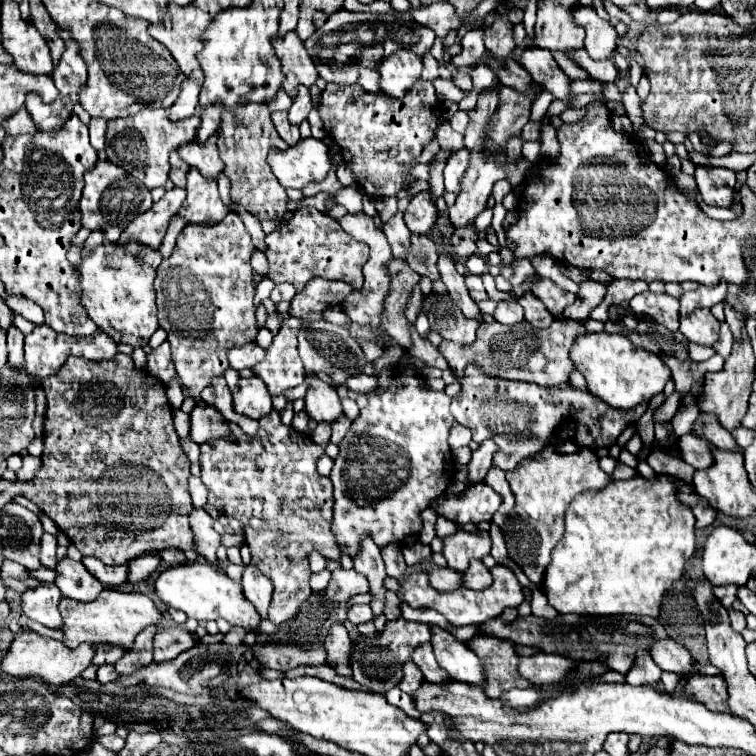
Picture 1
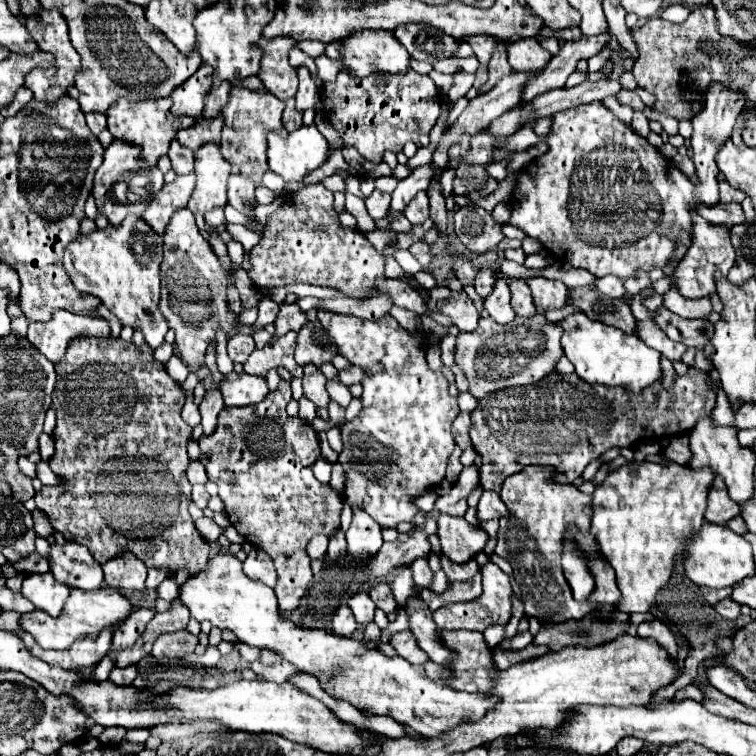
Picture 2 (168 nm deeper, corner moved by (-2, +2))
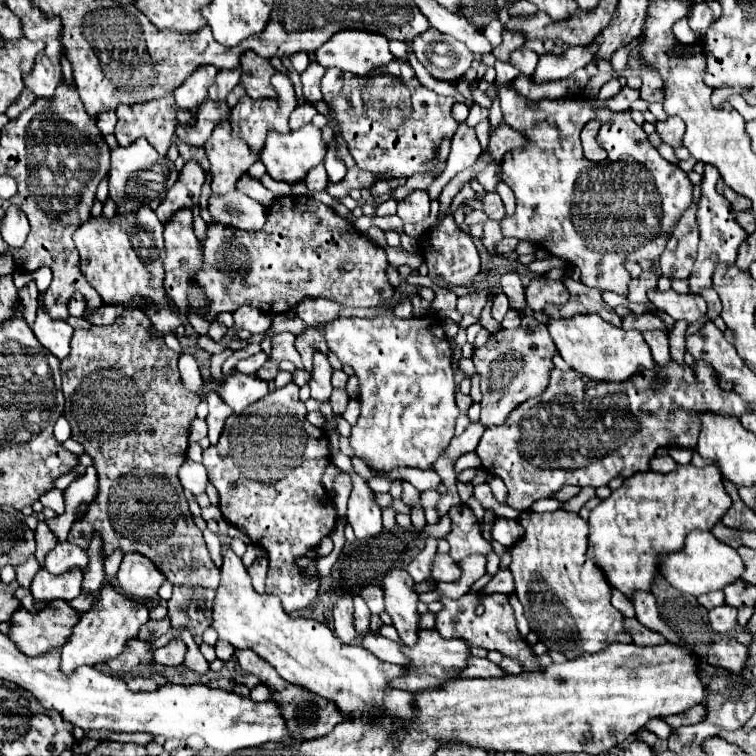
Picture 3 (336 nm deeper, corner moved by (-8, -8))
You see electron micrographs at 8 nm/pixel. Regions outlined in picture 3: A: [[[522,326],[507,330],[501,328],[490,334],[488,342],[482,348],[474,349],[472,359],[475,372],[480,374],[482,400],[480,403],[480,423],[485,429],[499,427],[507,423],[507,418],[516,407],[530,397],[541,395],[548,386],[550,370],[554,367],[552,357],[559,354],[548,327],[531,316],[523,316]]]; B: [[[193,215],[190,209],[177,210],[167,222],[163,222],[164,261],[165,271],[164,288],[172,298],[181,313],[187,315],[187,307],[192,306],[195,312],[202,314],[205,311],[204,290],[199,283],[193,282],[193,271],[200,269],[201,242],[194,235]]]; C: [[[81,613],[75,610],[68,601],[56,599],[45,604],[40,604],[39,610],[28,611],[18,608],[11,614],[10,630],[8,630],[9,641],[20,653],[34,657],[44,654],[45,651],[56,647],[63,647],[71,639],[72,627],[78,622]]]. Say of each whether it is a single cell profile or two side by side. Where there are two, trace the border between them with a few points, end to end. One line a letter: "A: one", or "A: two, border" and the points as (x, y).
A: one
B: one
C: one

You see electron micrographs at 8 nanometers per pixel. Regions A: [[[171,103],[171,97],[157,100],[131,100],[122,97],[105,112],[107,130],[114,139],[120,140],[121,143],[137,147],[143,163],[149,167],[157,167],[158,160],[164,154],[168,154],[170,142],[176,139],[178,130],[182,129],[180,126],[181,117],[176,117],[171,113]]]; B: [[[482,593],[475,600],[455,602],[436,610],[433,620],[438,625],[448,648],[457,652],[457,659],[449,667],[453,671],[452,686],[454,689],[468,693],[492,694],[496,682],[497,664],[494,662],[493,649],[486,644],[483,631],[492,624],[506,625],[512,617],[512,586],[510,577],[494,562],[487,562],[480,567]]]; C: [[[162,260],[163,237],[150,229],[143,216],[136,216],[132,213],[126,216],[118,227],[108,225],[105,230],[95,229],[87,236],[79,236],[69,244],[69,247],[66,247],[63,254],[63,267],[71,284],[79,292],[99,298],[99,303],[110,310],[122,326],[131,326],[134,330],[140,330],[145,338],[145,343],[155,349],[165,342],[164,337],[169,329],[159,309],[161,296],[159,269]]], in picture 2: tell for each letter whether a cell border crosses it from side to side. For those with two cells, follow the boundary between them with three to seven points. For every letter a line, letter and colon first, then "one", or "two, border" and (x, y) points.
A: one
B: two, border (439, 629), (452, 630), (462, 628), (482, 632)
C: one

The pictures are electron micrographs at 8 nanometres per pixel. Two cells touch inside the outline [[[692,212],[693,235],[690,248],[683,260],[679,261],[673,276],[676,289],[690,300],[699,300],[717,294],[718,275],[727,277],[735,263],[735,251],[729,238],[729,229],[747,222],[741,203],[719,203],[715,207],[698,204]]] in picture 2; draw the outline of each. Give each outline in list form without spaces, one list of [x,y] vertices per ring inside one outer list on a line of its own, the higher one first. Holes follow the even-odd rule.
[[[719,203],[715,207],[698,204],[697,207],[698,209],[695,208],[697,215],[701,219],[706,219],[713,227],[724,227],[729,230],[733,226],[747,222],[741,203]]]
[[[696,211],[692,212],[693,235],[690,248],[683,260],[679,261],[673,276],[676,289],[690,300],[699,300],[717,294],[718,275],[727,277],[735,263],[735,251],[729,238],[729,231],[724,227],[713,227],[706,219],[701,219]]]

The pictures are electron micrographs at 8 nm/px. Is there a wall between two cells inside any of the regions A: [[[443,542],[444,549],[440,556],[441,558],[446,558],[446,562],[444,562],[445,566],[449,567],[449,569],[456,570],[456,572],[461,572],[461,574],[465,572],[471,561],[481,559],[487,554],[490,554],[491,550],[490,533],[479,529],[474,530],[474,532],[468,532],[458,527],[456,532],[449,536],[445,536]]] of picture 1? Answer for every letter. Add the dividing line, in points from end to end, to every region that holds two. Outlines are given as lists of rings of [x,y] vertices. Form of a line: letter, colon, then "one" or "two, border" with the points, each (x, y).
A: one

